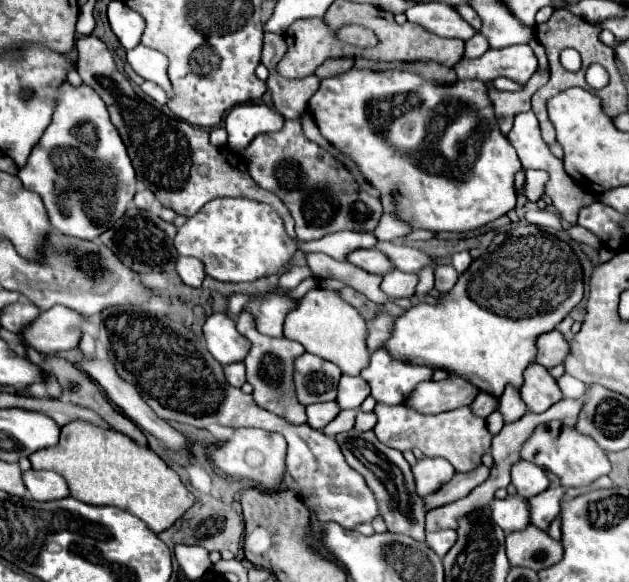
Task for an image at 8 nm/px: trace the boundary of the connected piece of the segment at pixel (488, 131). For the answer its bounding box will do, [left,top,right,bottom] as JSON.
[308,68,522,232]

